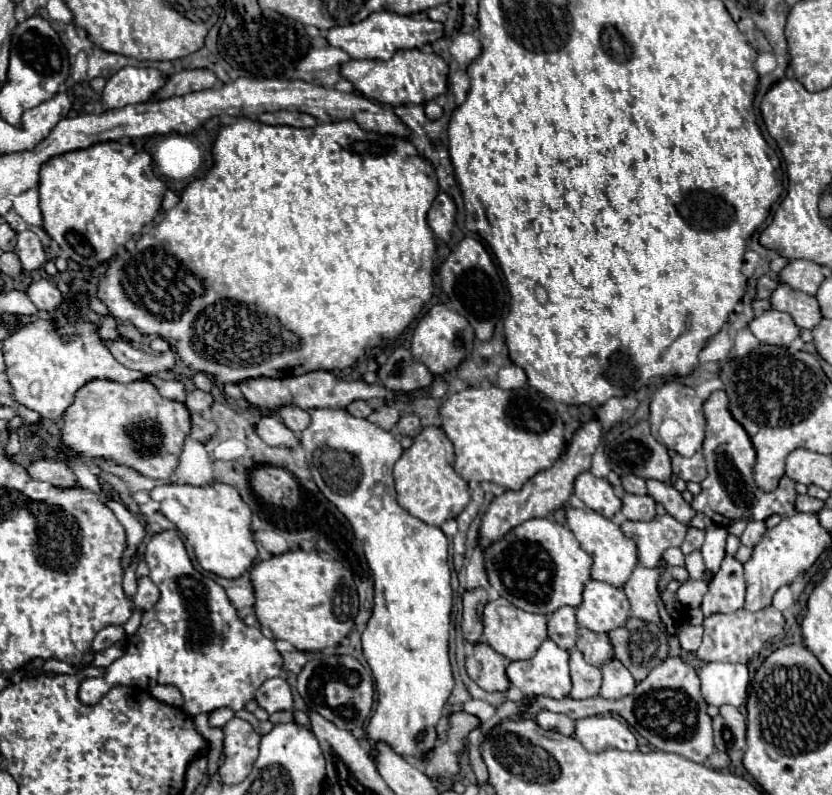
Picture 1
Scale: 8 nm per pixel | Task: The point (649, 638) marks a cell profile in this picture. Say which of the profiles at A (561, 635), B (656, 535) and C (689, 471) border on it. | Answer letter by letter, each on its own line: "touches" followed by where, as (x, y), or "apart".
A: apart
B: apart
C: apart

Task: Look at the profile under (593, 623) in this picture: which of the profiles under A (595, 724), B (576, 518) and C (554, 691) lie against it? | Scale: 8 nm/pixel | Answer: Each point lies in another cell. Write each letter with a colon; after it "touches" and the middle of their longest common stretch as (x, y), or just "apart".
A: apart
B: touches (606, 582)
C: apart

